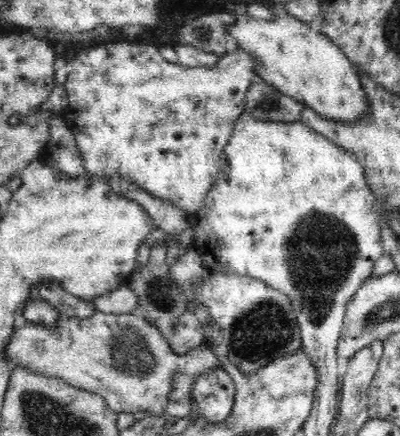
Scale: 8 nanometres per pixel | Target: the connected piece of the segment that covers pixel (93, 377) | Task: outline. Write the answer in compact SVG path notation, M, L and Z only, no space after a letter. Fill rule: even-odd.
M96 311L88 318L69 317L59 313L56 326L50 329L30 321L17 323L14 334L7 347L7 358L26 369L42 375L56 376L78 389L99 394L106 404L117 413L135 413L143 410L149 416L162 416L168 406L172 390L172 377L177 372L198 376L210 374L214 368L221 367L219 358L207 341L200 340L196 348L184 353L175 342L164 338L160 329L150 323L142 314L106 314Z

